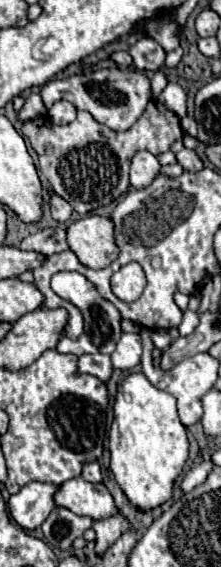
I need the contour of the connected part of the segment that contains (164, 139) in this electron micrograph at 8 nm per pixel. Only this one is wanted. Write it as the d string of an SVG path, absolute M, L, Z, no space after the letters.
M150 101L144 115L134 123L132 129L124 133L112 131L98 123L88 111L78 111L78 117L68 125L54 125L50 123L48 115L30 119L22 125L22 135L28 137L30 145L38 153L40 167L48 177L54 193L66 199L76 213L86 215L102 205L116 201L128 191L130 159L138 151L160 155L170 151L172 143L184 133L176 113L166 109L160 101Z

